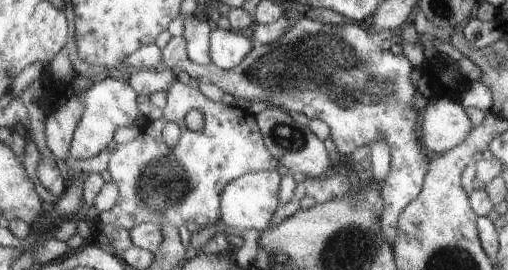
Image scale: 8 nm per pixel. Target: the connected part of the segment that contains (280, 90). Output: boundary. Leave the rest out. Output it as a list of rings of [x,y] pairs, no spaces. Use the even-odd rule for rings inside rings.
[[[301,16],[299,21],[295,23],[294,26],[286,29],[285,33],[279,37],[276,42],[271,42],[270,44],[260,45],[257,47],[253,46],[249,52],[246,53],[246,56],[232,68],[219,69],[212,63],[205,65],[193,63],[185,55],[185,40],[182,38],[182,36],[172,37],[166,46],[161,49],[158,66],[176,72],[182,70],[182,72],[186,72],[186,74],[188,74],[189,78],[194,78],[198,82],[199,86],[203,86],[205,84],[213,85],[216,90],[219,90],[219,92],[228,92],[228,94],[234,98],[234,106],[236,106],[237,100],[264,101],[268,103],[268,106],[280,107],[284,111],[294,110],[296,112],[300,112],[300,114],[304,114],[304,116],[306,116],[308,119],[318,119],[319,121],[324,122],[324,124],[326,124],[326,126],[329,128],[328,138],[334,143],[335,151],[338,152],[338,154],[340,154],[343,158],[348,159],[349,155],[355,148],[358,148],[358,146],[362,146],[363,144],[369,145],[373,139],[376,139],[379,135],[382,135],[385,138],[385,143],[389,150],[389,169],[385,177],[385,182],[380,186],[379,190],[379,193],[381,194],[381,204],[383,205],[379,216],[379,223],[381,226],[381,235],[386,239],[386,242],[389,244],[389,249],[391,250],[393,247],[393,240],[397,235],[396,221],[398,218],[398,213],[411,200],[414,200],[418,192],[420,192],[421,184],[426,174],[427,164],[429,163],[426,154],[422,152],[422,147],[420,144],[418,144],[418,138],[416,134],[418,124],[420,123],[420,110],[416,110],[414,107],[414,94],[416,94],[416,88],[411,81],[413,67],[406,57],[402,55],[402,53],[400,55],[392,55],[389,50],[385,51],[384,49],[380,48],[370,39],[370,37],[368,37],[368,34],[366,34],[366,28],[364,28],[364,26],[359,23],[349,22],[346,20],[344,23],[338,23],[337,25],[321,24],[320,22],[310,20],[305,16]]]

